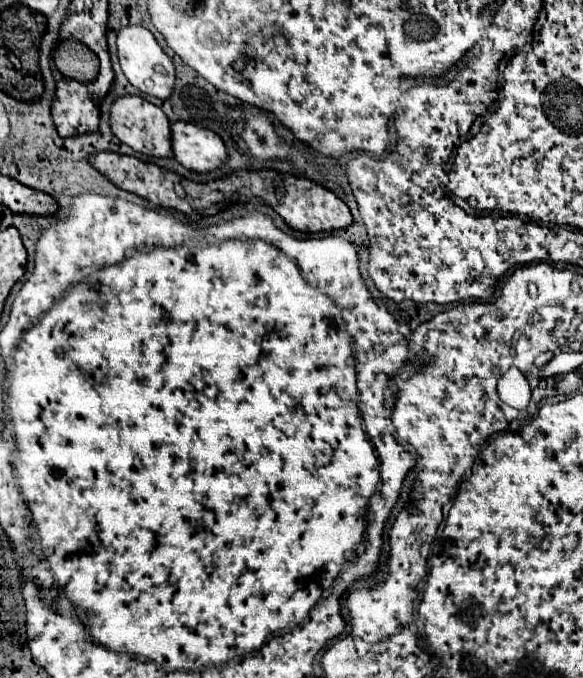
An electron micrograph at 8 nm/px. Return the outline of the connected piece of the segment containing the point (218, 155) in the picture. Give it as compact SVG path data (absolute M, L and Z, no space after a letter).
M174 122L170 124L170 134L174 158L188 170L216 170L228 156L224 142L208 128L200 128L188 122Z

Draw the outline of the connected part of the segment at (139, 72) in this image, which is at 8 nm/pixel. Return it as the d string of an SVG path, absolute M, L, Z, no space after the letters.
M124 26L118 30L116 44L118 44L118 62L120 62L120 68L122 68L124 76L128 78L128 82L150 96L166 100L174 86L174 64L162 52L162 48L158 46L152 32L142 26Z

